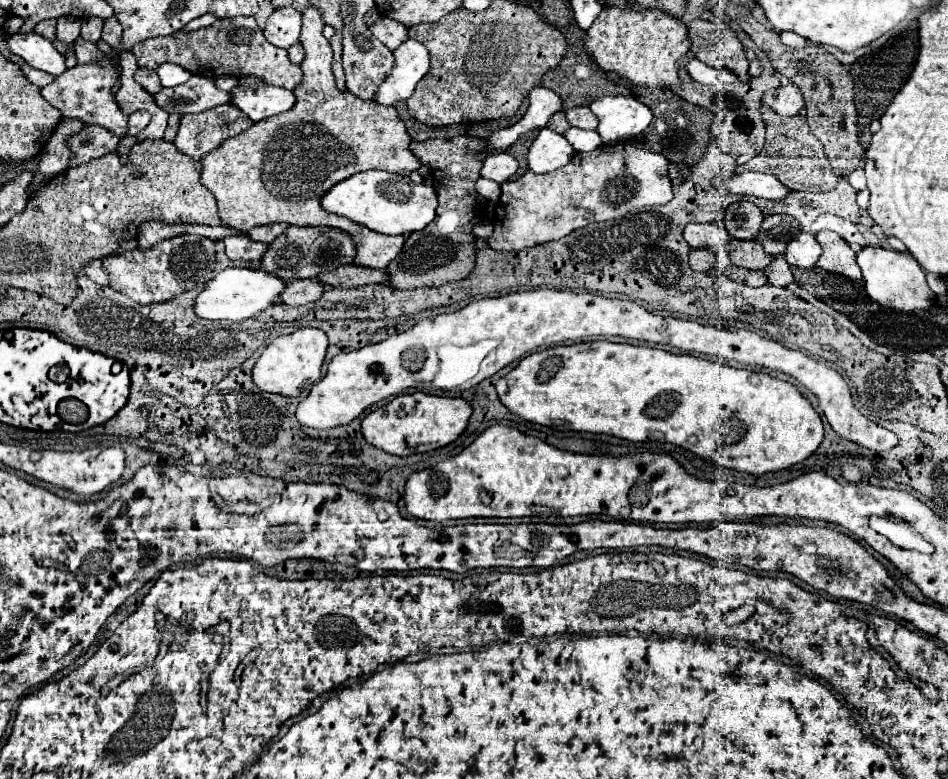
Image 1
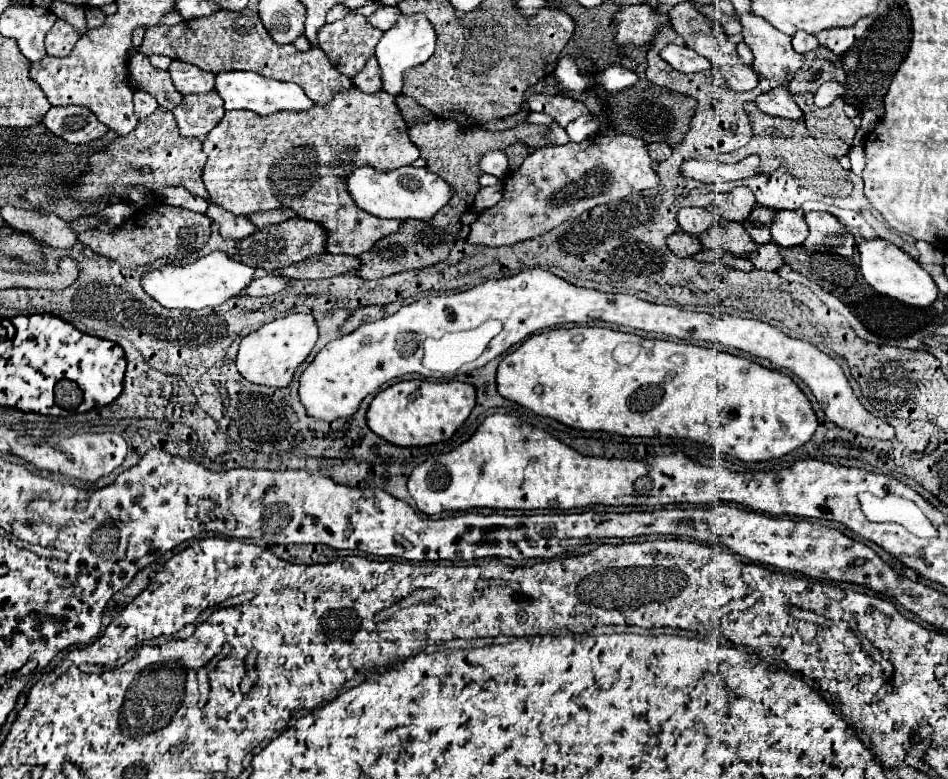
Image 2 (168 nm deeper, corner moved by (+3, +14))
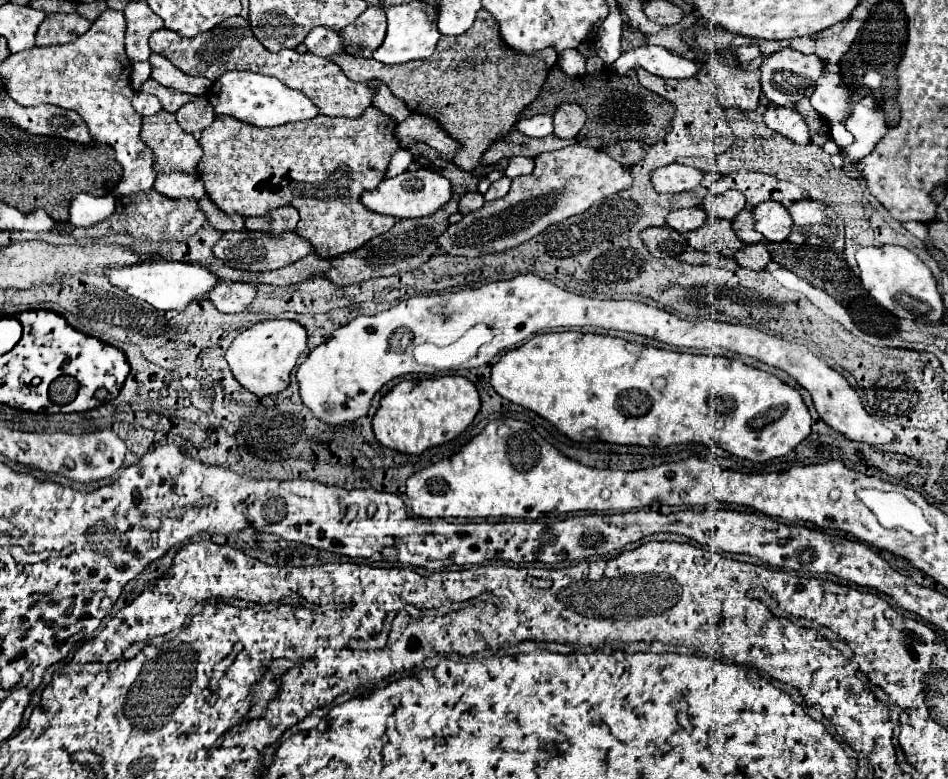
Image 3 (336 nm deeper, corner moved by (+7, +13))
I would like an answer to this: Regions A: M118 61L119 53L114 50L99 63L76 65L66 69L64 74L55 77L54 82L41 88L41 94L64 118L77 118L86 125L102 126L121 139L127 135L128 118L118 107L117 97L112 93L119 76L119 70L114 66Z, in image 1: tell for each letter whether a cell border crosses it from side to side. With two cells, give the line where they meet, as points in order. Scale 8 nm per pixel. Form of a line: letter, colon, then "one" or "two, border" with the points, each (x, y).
A: one

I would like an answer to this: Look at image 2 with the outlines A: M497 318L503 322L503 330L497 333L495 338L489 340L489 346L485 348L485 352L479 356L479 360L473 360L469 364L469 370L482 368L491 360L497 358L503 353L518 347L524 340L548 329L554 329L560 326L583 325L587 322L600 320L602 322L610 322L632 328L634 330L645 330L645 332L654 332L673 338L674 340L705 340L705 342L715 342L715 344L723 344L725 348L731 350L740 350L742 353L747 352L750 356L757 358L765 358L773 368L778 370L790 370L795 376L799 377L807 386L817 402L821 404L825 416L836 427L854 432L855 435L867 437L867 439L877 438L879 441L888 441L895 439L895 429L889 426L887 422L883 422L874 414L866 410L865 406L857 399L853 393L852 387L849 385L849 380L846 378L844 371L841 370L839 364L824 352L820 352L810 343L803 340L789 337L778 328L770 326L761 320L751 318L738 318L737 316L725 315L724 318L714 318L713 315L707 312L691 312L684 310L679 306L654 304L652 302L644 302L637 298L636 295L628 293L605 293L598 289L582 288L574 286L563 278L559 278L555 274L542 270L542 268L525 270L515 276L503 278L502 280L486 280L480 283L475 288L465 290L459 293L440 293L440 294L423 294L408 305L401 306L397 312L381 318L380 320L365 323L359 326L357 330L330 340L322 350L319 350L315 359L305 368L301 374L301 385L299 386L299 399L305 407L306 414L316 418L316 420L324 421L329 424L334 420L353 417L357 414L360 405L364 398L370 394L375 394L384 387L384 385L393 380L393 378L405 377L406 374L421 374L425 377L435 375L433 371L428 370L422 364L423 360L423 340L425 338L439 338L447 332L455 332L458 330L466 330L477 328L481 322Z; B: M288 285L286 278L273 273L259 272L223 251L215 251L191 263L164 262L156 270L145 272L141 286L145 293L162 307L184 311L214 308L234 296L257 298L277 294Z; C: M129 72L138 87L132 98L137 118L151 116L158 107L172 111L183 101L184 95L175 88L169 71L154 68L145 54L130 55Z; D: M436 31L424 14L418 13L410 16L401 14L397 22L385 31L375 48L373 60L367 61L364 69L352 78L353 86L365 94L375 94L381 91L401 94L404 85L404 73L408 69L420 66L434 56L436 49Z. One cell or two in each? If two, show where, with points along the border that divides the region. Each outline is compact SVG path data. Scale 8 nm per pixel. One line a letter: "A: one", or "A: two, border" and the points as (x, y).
A: one
B: two, border (258, 273), (243, 289), (242, 294)
C: two, border (138, 89), (150, 93), (159, 106)
D: two, border (373, 60), (378, 64), (384, 90)

